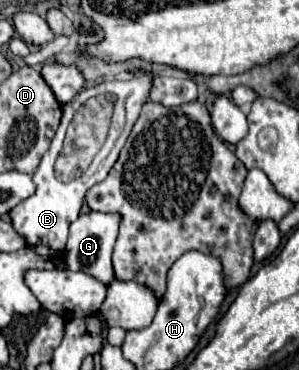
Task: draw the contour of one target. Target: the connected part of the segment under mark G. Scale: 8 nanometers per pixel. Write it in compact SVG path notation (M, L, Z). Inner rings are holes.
M104 212L80 214L78 220L70 224L70 232L68 232L68 242L64 252L64 262L68 270L86 272L104 284L114 282L116 278L114 278L110 256L116 242L116 234L118 234L118 222L120 222L120 216L114 216L114 214L104 214Z

